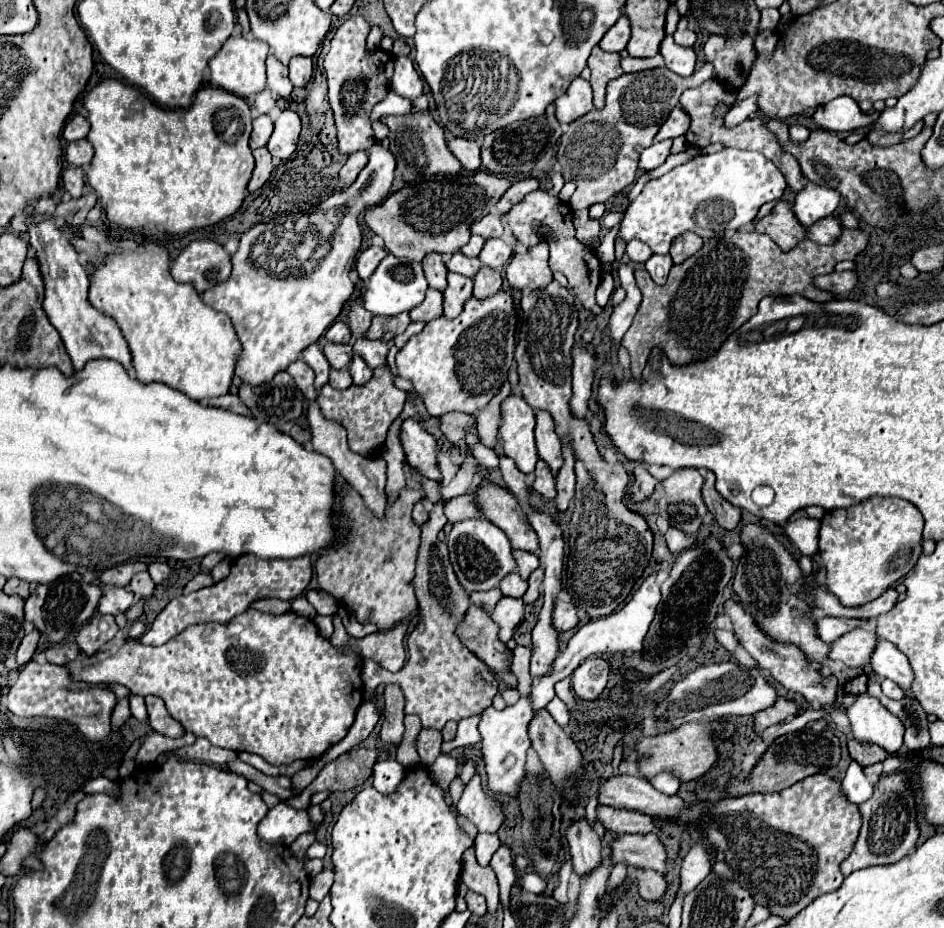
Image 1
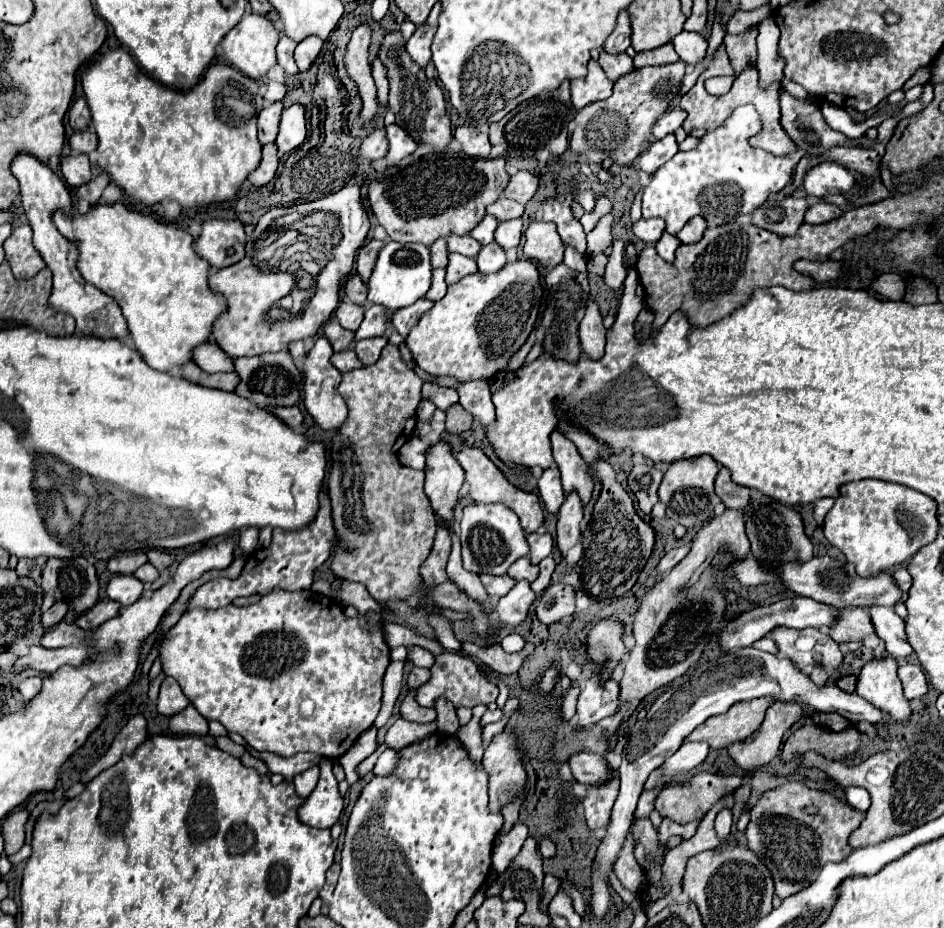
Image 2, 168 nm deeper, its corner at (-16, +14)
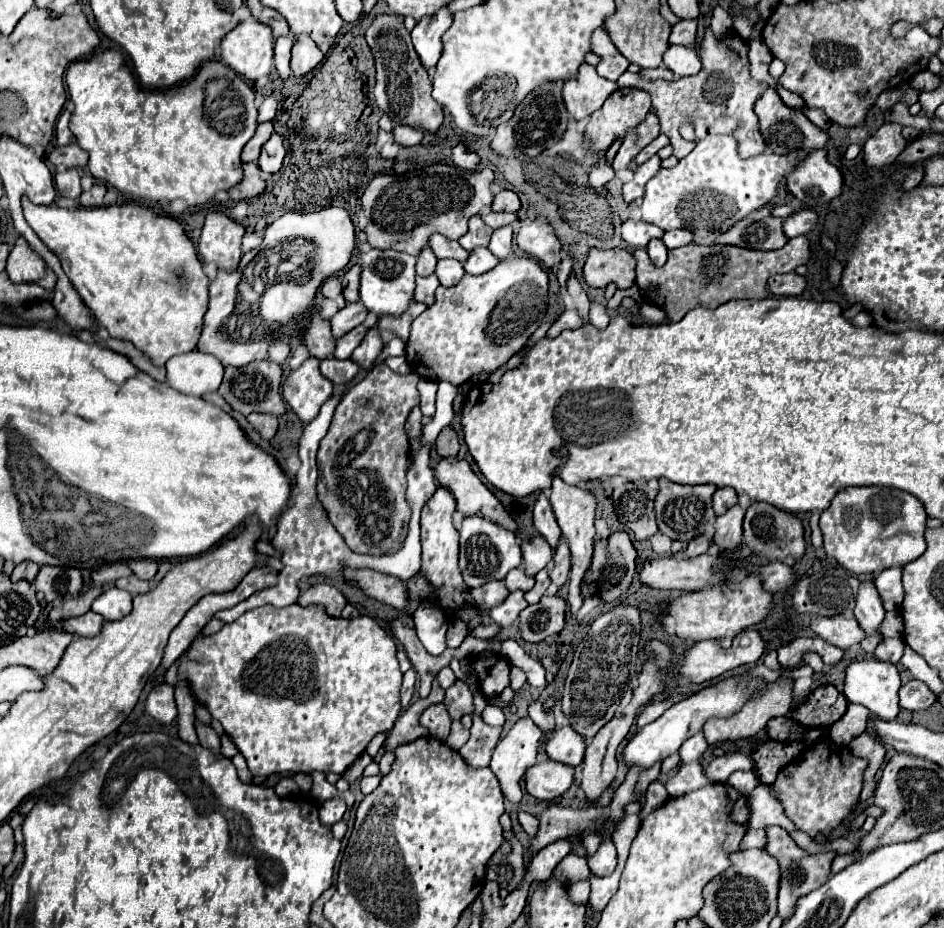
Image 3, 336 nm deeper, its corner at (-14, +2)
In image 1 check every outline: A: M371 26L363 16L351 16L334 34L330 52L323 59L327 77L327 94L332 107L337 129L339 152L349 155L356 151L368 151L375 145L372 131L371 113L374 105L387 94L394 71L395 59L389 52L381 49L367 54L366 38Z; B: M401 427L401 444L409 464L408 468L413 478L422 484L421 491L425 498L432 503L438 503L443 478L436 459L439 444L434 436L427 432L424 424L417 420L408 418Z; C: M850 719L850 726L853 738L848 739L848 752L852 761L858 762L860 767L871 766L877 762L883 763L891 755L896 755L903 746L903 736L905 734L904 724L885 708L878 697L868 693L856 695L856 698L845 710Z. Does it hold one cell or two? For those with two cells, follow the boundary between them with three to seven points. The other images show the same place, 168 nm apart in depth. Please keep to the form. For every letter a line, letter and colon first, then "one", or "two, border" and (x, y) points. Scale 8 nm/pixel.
A: one
B: two, border (410, 469), (415, 469), (439, 484)
C: two, border (853, 738), (859, 742), (877, 744), (883, 747), (890, 755)

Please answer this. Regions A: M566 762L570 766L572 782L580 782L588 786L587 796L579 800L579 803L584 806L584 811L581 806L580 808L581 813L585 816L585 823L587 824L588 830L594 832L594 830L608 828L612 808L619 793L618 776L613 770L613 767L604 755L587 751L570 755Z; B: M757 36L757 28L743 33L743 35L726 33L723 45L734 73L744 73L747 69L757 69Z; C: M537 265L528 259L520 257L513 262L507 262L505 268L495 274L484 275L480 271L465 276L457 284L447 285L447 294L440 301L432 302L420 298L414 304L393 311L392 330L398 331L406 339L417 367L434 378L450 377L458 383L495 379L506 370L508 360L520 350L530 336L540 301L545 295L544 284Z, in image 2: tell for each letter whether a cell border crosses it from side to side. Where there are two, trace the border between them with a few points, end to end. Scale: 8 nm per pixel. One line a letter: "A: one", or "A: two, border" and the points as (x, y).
A: two, border (614, 772), (610, 780), (605, 784), (588, 787)
B: one
C: two, border (433, 303), (411, 328), (406, 338)

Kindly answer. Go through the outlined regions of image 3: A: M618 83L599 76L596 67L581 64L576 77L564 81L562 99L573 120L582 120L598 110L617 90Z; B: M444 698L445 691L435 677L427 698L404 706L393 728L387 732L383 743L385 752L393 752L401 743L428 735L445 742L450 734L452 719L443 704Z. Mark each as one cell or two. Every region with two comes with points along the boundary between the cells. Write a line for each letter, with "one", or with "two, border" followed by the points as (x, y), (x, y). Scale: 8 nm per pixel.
A: one
B: two, border (442, 703), (438, 702), (430, 705), (419, 717), (419, 722), (428, 730), (429, 734)

